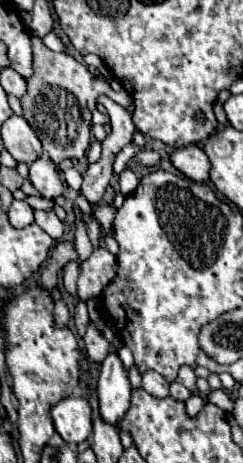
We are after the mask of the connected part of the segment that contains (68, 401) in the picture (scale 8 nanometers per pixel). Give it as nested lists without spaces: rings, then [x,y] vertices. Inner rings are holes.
[[[65,397],[51,407],[55,431],[67,443],[81,443],[91,433],[91,405],[83,397]]]

